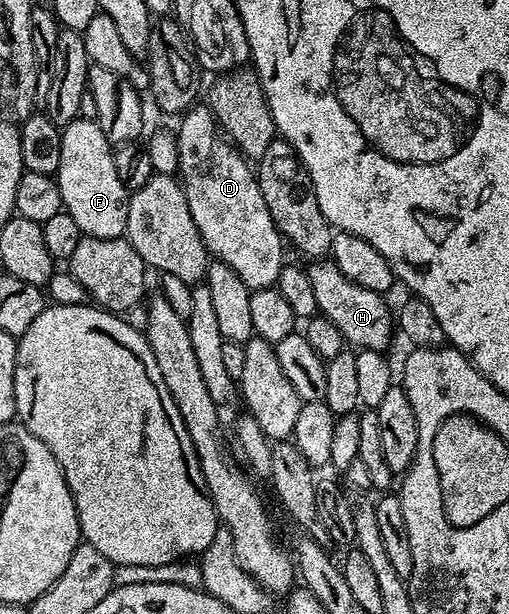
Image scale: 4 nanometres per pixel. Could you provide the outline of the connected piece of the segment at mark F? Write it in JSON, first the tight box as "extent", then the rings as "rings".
{"extent":[57,120,129,238],"rings":[[[81,120],[62,125],[61,160],[57,179],[63,207],[77,222],[80,233],[93,238],[120,238],[127,231],[129,190],[117,178],[113,146],[96,120]]]}

